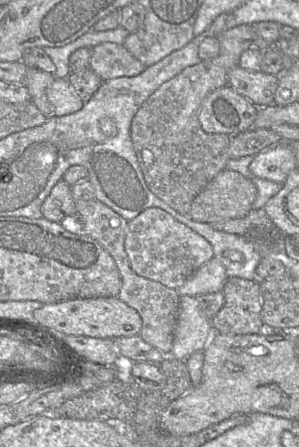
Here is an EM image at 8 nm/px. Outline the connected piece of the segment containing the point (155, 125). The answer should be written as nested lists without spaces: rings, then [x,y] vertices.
[[[242,24],[220,33],[219,53],[211,60],[185,68],[160,85],[142,104],[132,119],[130,135],[138,164],[149,190],[182,215],[188,215],[194,198],[228,162],[231,136],[206,133],[198,120],[206,96],[227,86],[229,71],[250,47],[263,49],[278,44],[263,40],[251,25]]]

